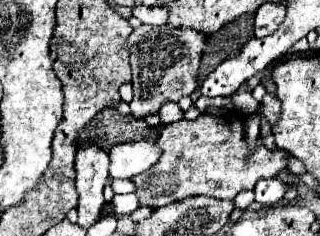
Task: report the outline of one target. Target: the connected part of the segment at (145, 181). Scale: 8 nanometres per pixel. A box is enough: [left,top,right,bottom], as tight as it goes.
[132,111,290,209]

